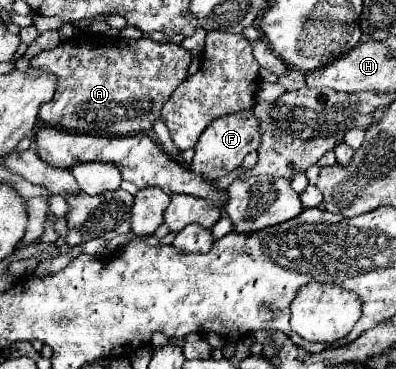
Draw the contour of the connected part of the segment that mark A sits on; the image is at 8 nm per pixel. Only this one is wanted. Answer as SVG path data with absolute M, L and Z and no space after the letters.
M90 37L80 41L62 41L62 45L38 53L30 65L38 69L48 69L58 77L58 89L54 93L54 99L50 103L44 103L40 107L40 121L52 127L60 127L66 131L76 133L92 133L92 135L136 135L136 133L148 133L154 125L154 121L160 119L160 111L168 97L174 93L174 89L188 77L190 67L190 51L186 51L182 45L176 43L156 43L152 41L152 61L146 51L146 41L150 39L138 39L138 41L126 41L122 37Z

